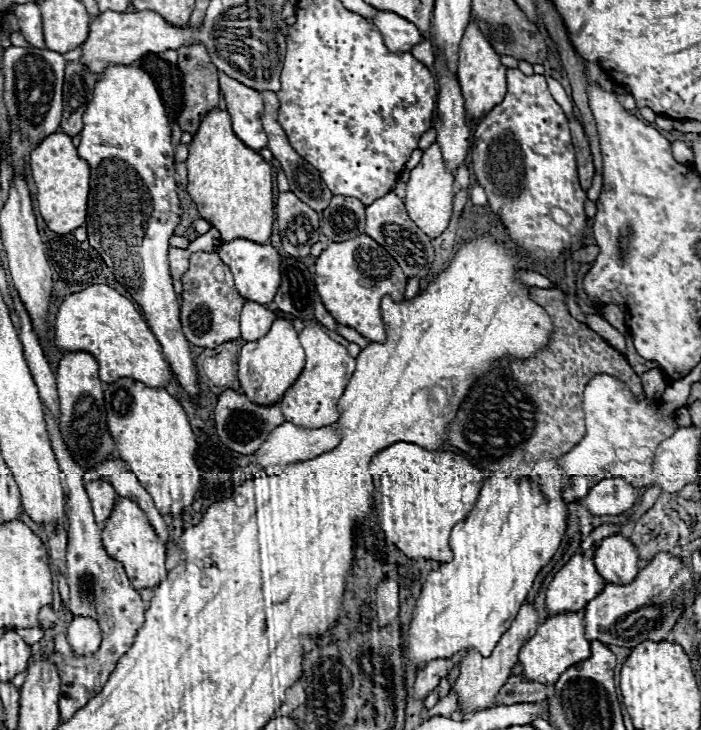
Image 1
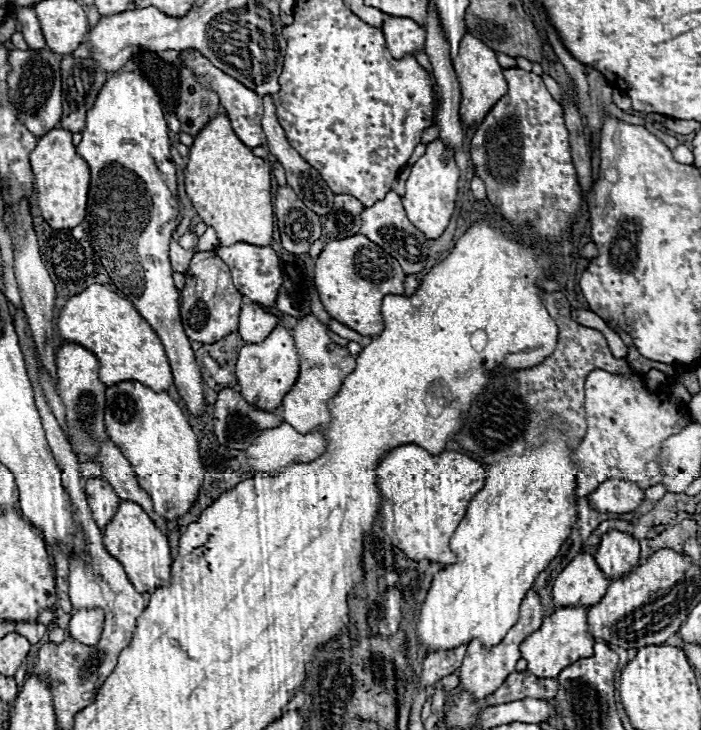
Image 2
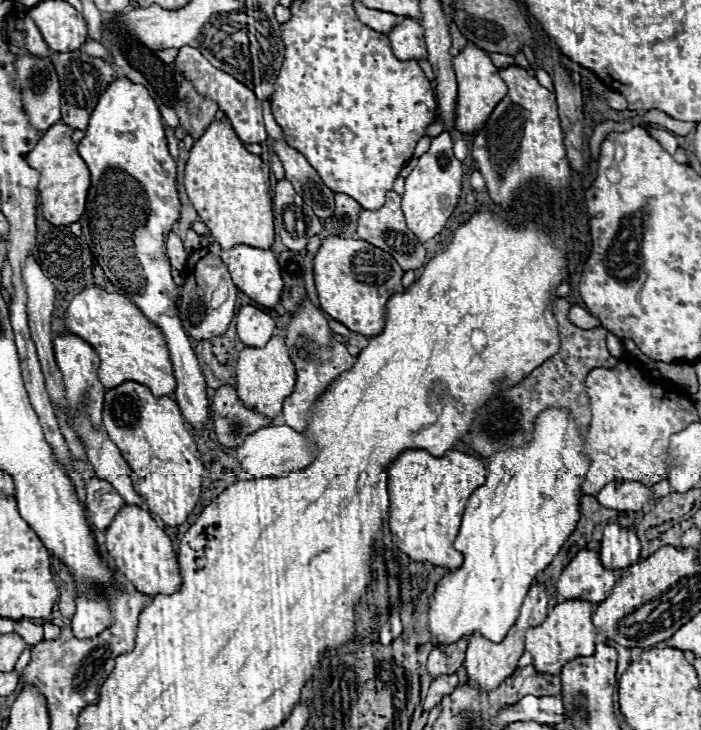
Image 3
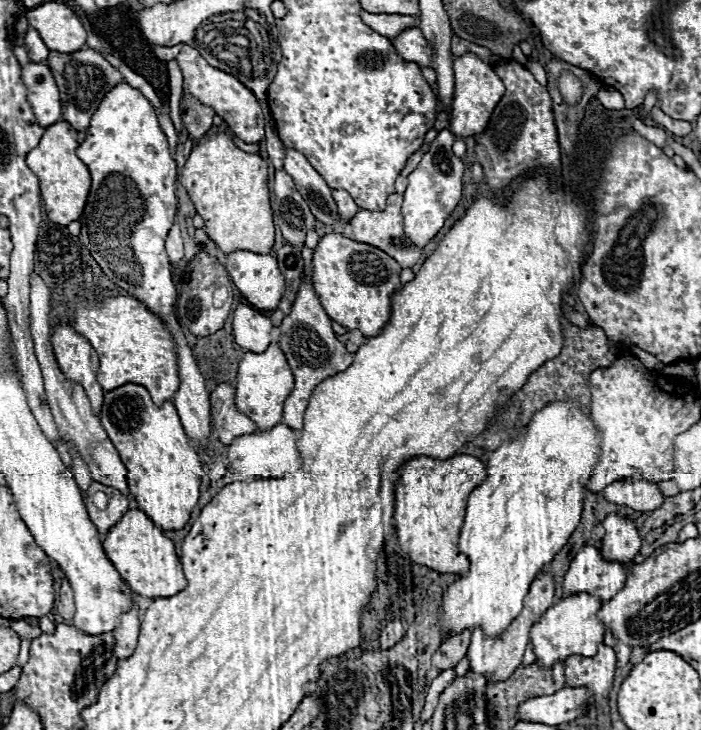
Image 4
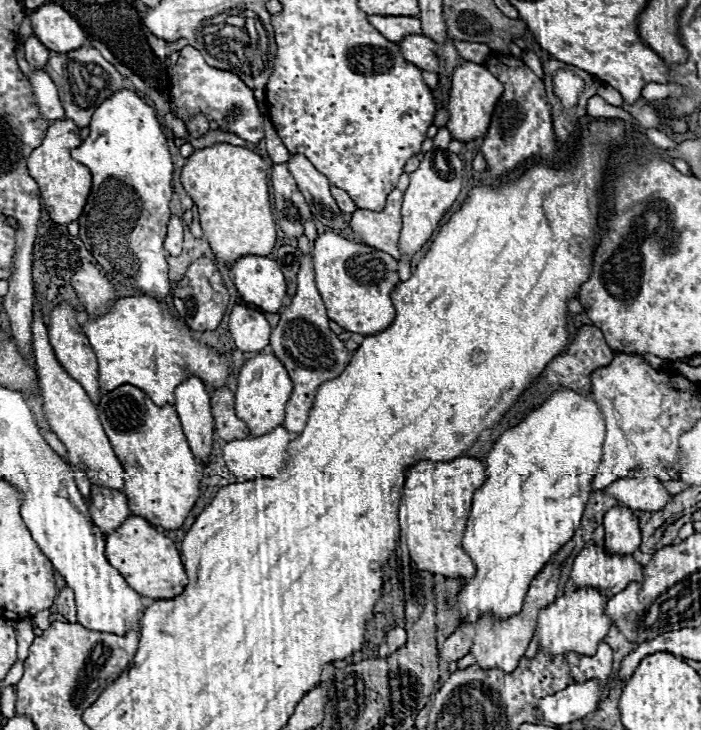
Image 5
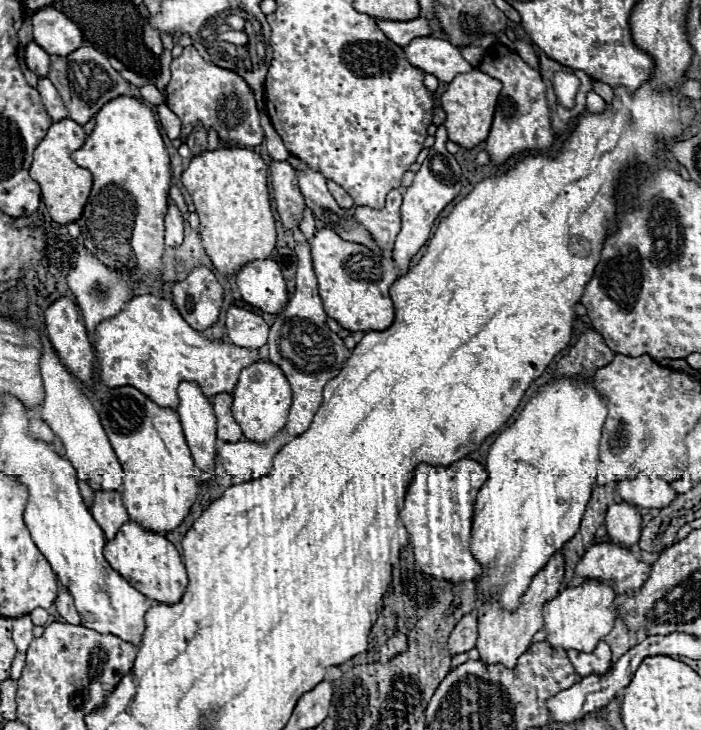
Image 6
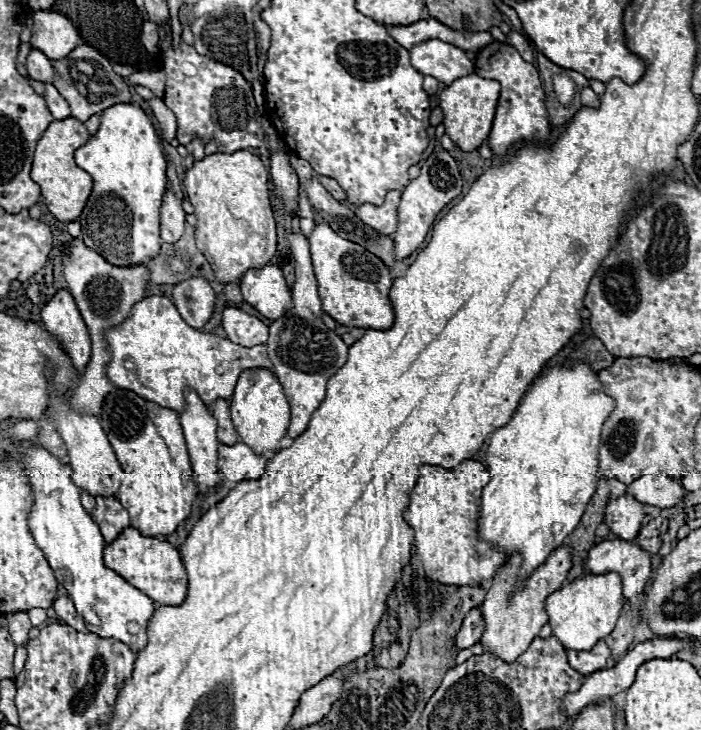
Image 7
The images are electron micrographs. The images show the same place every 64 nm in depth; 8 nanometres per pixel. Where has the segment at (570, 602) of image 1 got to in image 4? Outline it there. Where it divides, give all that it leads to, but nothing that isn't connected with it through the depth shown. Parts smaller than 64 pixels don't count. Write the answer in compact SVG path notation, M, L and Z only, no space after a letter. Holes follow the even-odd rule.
M584 546L574 560L570 562L568 572L564 574L564 594L592 594L600 600L610 600L618 588L626 582L626 574L630 570L630 564L618 564L618 562L606 562L594 546Z

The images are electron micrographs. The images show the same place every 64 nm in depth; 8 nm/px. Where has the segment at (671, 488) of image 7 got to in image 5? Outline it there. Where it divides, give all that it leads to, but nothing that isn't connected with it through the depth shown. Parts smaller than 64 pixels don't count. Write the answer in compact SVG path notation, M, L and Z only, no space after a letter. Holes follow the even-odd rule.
M642 474L636 478L616 480L606 488L606 492L624 506L628 506L630 510L654 512L658 508L664 508L666 502L670 500L670 494L660 480Z

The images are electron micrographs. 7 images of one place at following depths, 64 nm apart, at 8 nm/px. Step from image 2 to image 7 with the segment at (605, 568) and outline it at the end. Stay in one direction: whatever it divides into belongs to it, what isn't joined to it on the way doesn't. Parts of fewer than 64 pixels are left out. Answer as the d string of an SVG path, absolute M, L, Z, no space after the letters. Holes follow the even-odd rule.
M620 496L606 506L606 524L618 540L632 542L640 532L640 522L644 518L644 506L632 496Z

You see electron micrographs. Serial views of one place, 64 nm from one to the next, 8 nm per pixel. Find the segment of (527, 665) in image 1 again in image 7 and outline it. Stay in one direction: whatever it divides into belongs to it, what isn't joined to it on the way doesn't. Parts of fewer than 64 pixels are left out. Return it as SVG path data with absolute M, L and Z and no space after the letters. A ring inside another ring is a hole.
M586 574L568 586L558 588L558 592L550 594L546 600L548 624L552 626L552 636L570 650L590 650L602 638L606 638L622 612L622 580L618 574L594 576Z

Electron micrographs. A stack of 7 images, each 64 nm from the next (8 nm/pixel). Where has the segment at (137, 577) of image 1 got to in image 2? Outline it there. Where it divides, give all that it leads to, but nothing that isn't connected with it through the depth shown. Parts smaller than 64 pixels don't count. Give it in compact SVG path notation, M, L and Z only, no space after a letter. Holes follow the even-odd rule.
M122 500L116 514L104 528L106 550L124 566L130 582L138 592L154 592L170 580L170 550L168 538L154 526L148 514L134 502Z

